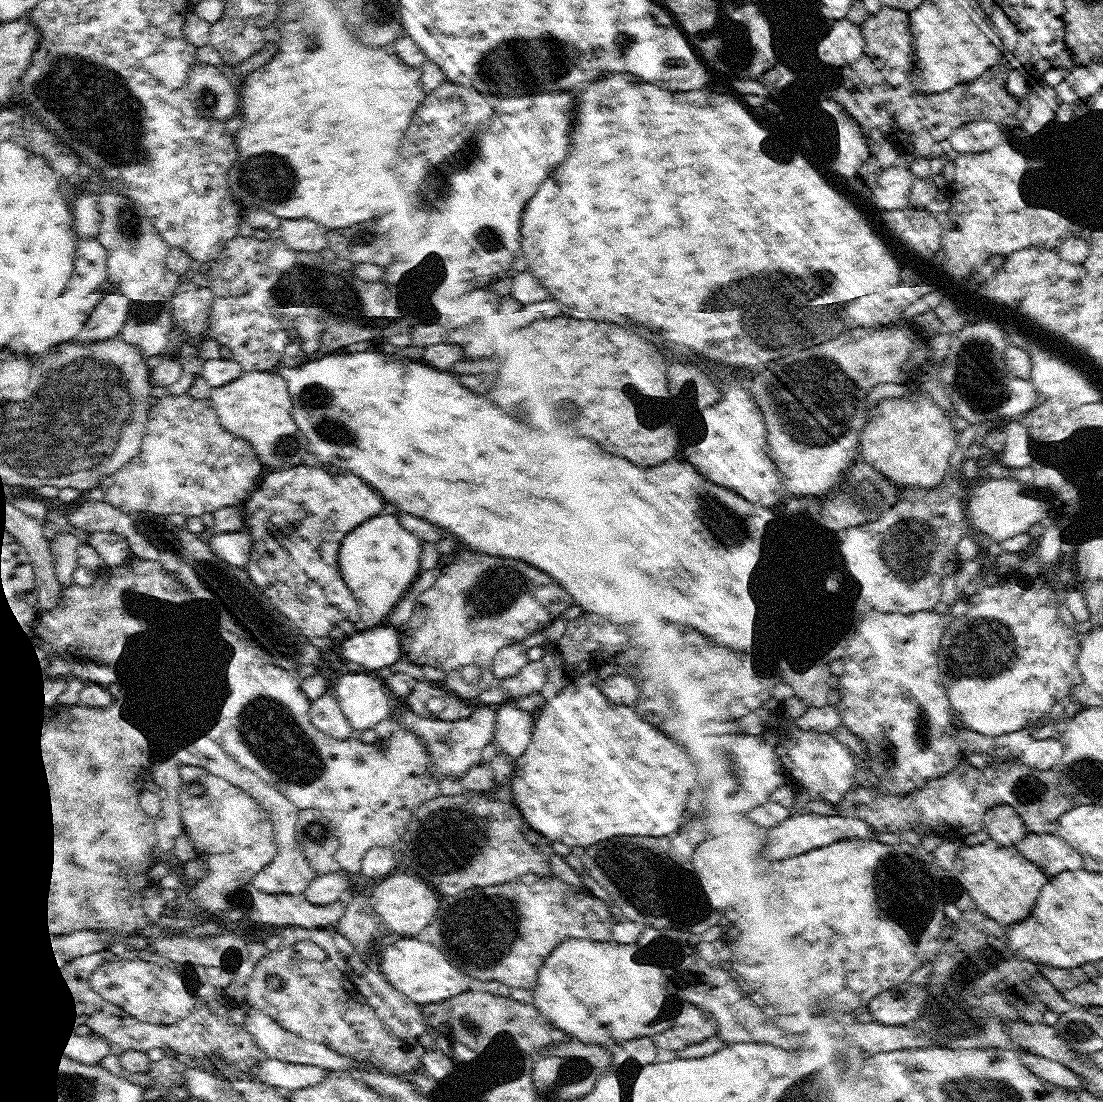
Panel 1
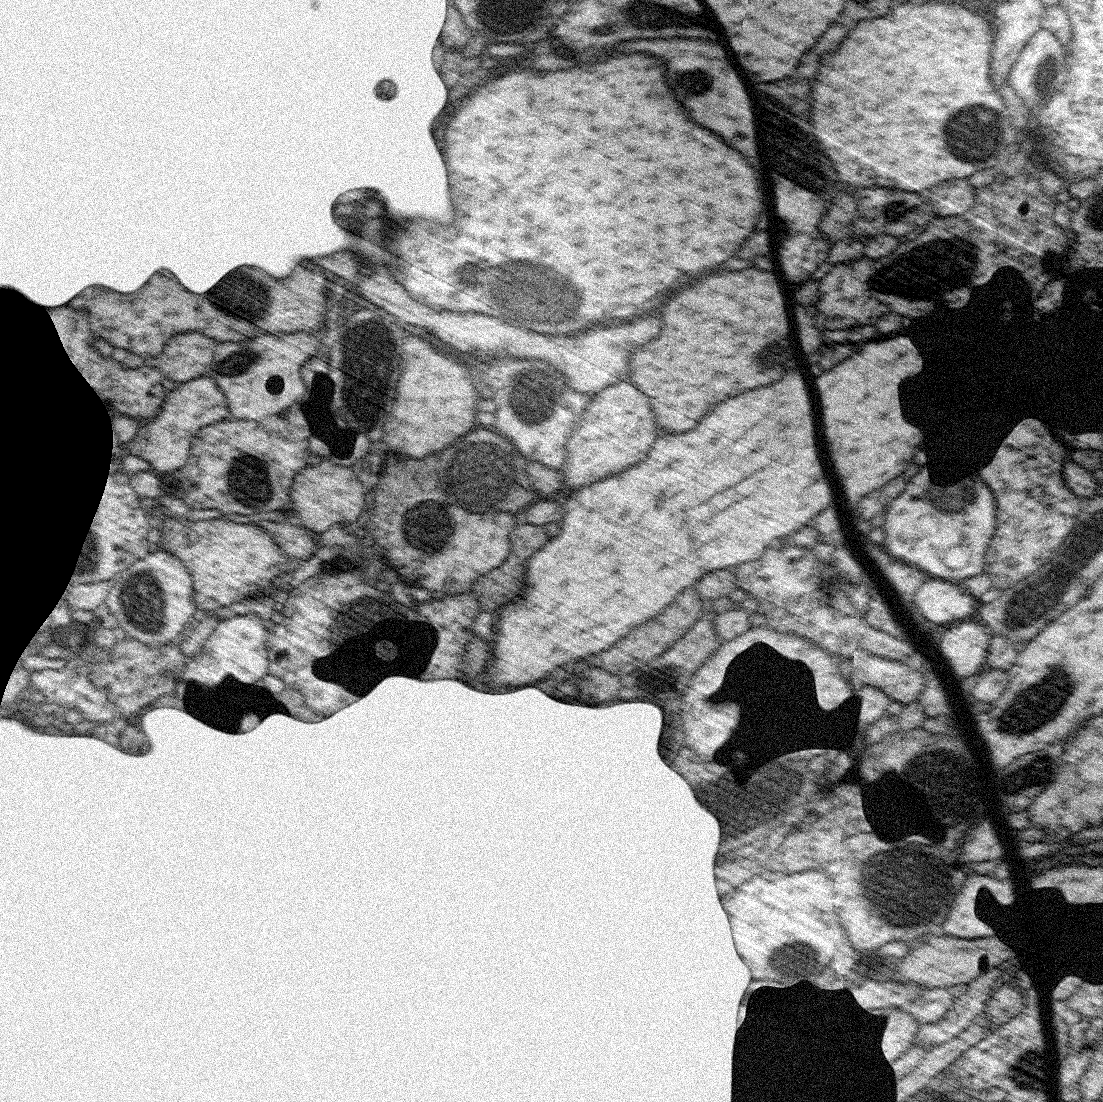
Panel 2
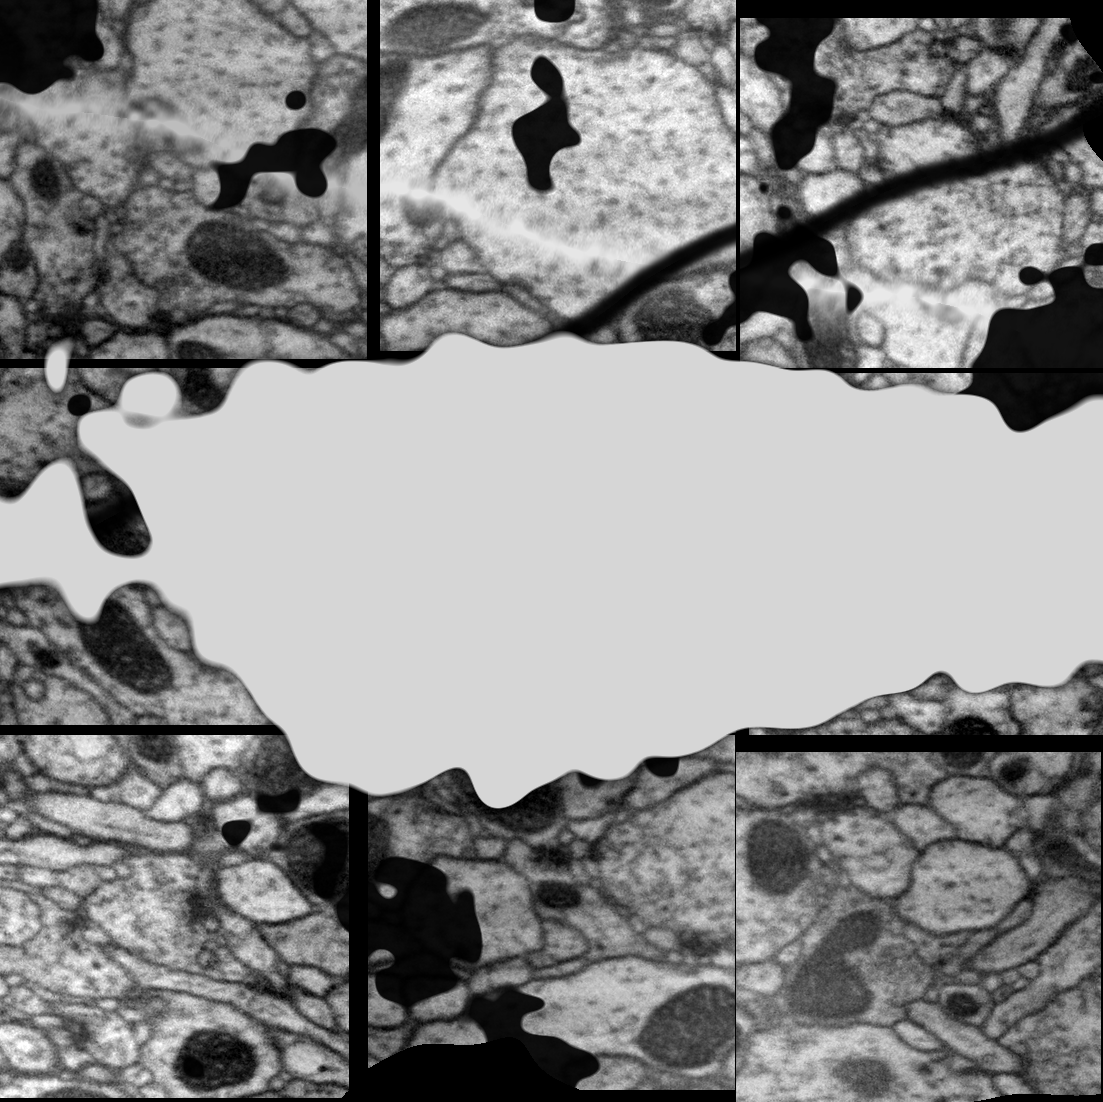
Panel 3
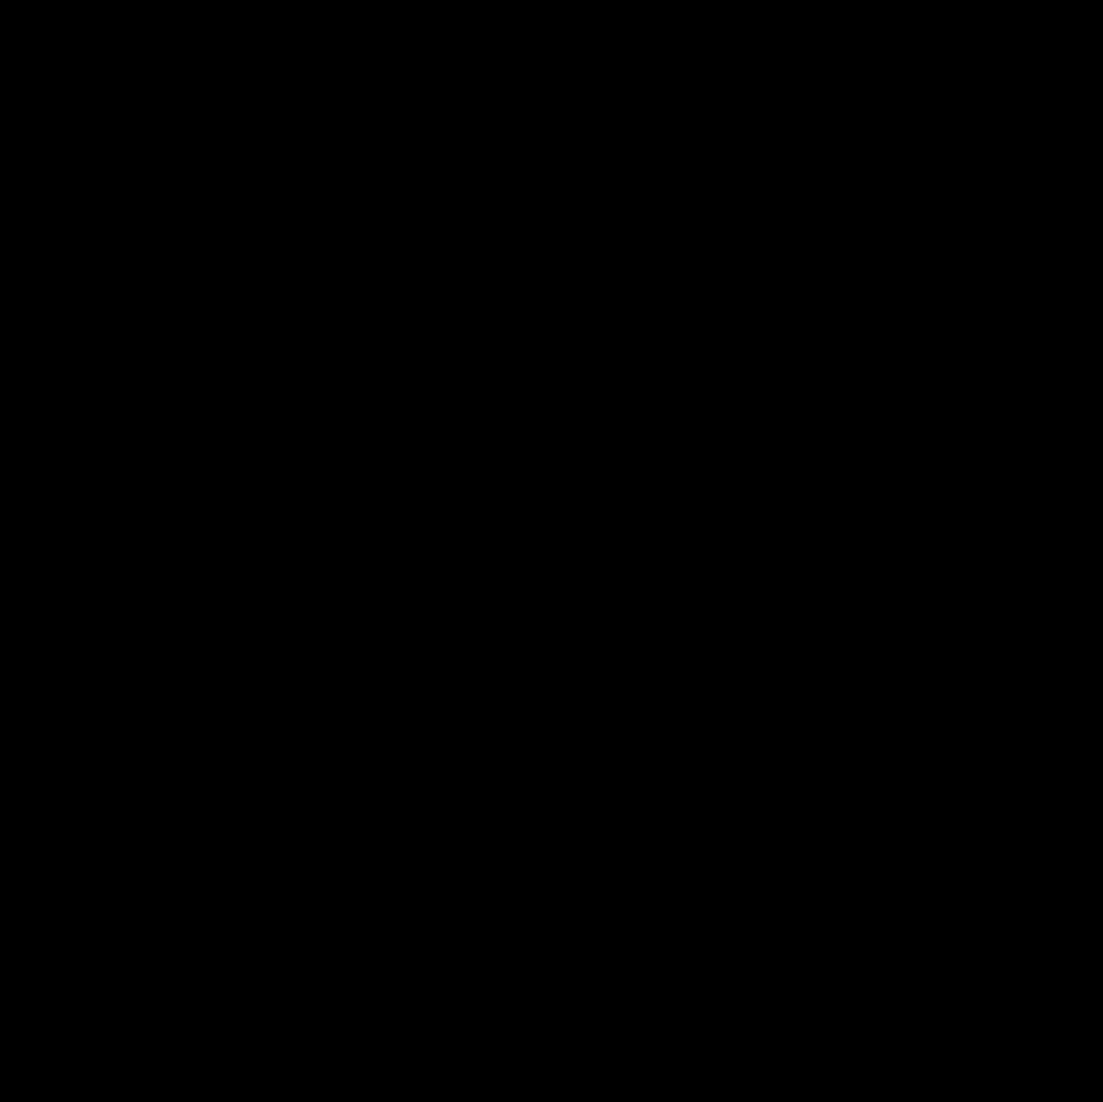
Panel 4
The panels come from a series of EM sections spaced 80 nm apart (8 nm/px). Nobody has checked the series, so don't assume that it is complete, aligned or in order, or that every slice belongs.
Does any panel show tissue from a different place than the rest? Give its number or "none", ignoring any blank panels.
none

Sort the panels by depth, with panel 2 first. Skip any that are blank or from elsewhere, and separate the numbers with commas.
2, 3, 1

